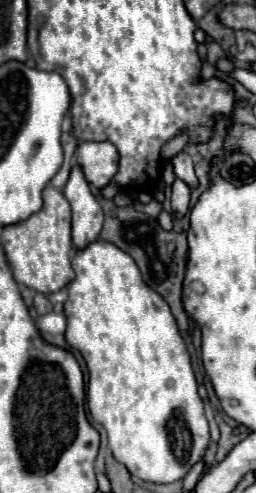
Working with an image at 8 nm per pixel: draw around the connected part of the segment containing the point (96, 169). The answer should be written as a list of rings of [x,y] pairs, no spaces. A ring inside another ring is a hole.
[[[81,142],[75,158],[85,178],[97,188],[105,188],[117,174],[119,156],[117,148],[109,142]]]

